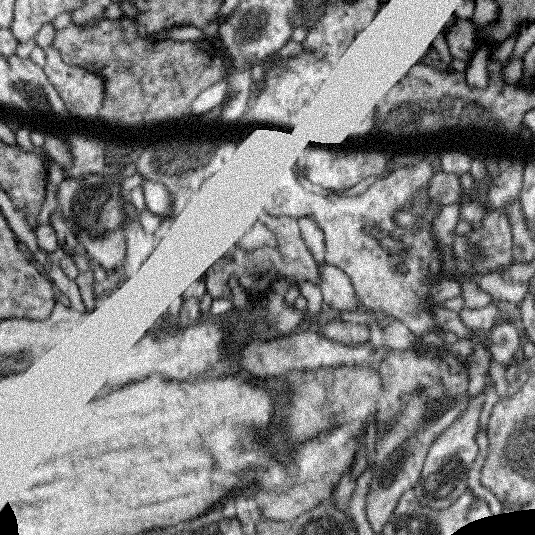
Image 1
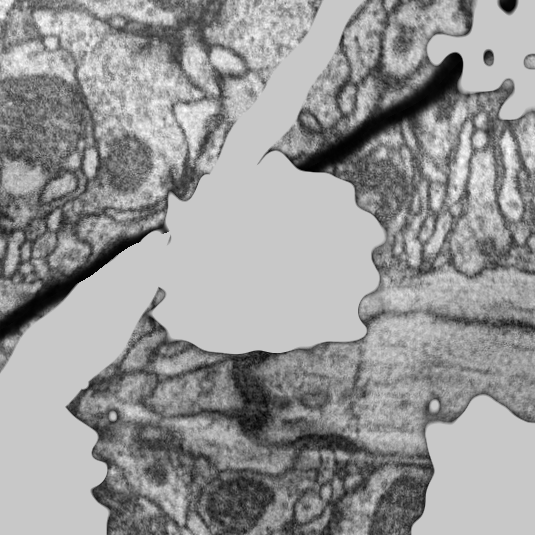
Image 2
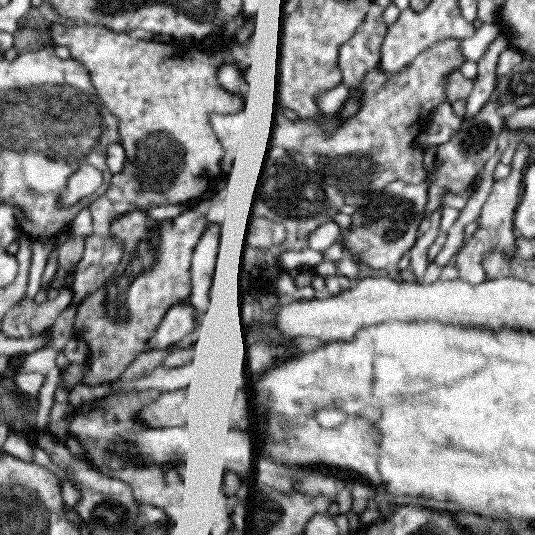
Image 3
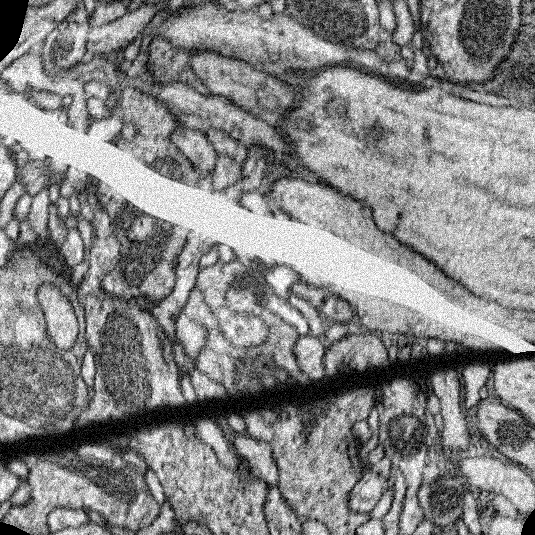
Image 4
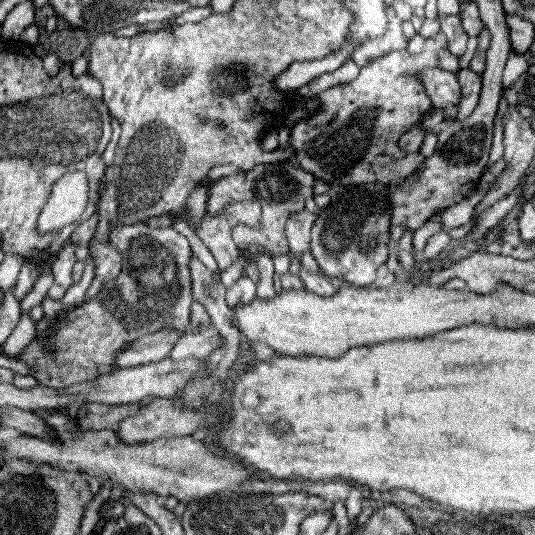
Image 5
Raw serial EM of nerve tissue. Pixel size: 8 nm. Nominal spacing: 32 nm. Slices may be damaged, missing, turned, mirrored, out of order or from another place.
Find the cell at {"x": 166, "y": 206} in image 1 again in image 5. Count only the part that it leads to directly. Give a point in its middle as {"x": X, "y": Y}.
{"x": 298, "y": 234}

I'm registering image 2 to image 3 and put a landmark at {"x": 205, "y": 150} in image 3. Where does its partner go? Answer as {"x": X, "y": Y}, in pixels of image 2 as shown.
{"x": 173, "y": 151}

